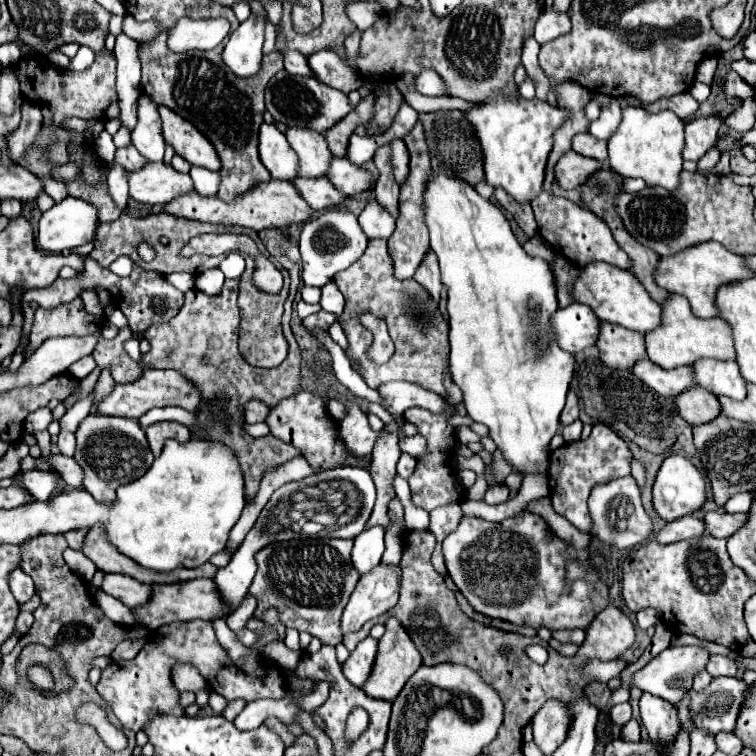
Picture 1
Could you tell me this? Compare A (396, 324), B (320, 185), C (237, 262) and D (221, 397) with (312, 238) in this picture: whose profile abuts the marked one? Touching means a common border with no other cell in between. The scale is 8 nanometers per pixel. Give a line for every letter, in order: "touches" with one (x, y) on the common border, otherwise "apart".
A: touches (351, 263)
B: touches (329, 207)
C: apart
D: touches (300, 271)

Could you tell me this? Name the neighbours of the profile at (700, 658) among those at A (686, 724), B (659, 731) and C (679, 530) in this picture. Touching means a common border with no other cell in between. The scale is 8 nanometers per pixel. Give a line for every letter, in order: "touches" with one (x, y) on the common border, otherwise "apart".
A: touches (683, 697)
B: touches (659, 697)
C: apart

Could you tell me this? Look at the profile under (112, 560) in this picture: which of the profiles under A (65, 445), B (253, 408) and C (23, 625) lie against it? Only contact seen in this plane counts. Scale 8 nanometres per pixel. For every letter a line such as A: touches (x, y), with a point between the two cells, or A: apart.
A: apart
B: apart
C: apart

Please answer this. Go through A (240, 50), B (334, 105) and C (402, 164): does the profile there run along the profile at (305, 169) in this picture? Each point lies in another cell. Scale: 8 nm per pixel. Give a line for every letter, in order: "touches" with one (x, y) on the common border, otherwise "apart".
A: apart
B: touches (306, 128)
C: apart

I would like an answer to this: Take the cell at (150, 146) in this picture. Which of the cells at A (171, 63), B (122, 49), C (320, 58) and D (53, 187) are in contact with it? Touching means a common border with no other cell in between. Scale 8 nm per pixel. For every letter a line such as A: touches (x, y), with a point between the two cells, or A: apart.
A: touches (151, 98)
B: touches (136, 112)
C: apart
D: apart

